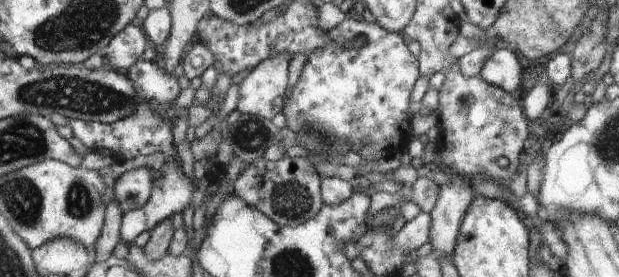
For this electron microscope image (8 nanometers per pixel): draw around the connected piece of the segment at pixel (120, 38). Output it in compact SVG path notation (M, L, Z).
M129 24L110 41L110 44L99 55L101 58L107 57L115 68L130 69L140 60L148 46L149 41L143 30L136 25Z

